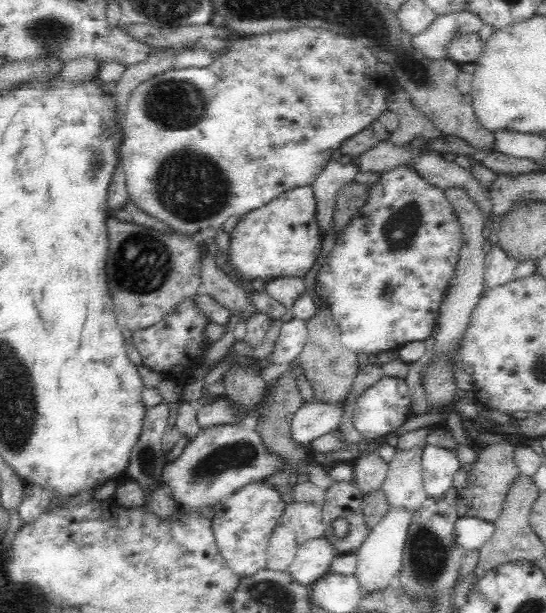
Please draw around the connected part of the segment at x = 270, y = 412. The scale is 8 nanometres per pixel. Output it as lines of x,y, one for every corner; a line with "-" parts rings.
293,368
286,373
282,373
278,379
270,384
272,393
270,393
270,397
268,397
268,401
266,401
266,405
264,405
264,411
262,411
262,415
258,417
258,422
255,427
255,430
262,438
265,450
268,453
277,455
277,457
283,461
283,466
279,470
264,477
263,482
267,483
272,489
275,489
284,502
289,502
293,499
290,487
290,477
295,473
294,467
296,467
300,461
304,461
308,455
308,448
294,440
294,438
292,438
292,430
290,430
293,414
308,402
297,390
295,384
297,373
298,371

